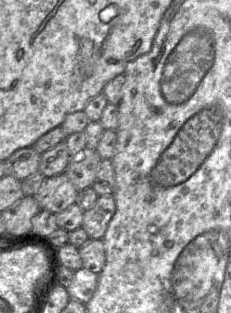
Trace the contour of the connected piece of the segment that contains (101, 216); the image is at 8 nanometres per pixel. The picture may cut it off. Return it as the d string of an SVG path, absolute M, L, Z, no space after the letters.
M99 196L95 205L83 214L81 228L90 239L103 239L108 225L116 212L113 196Z

